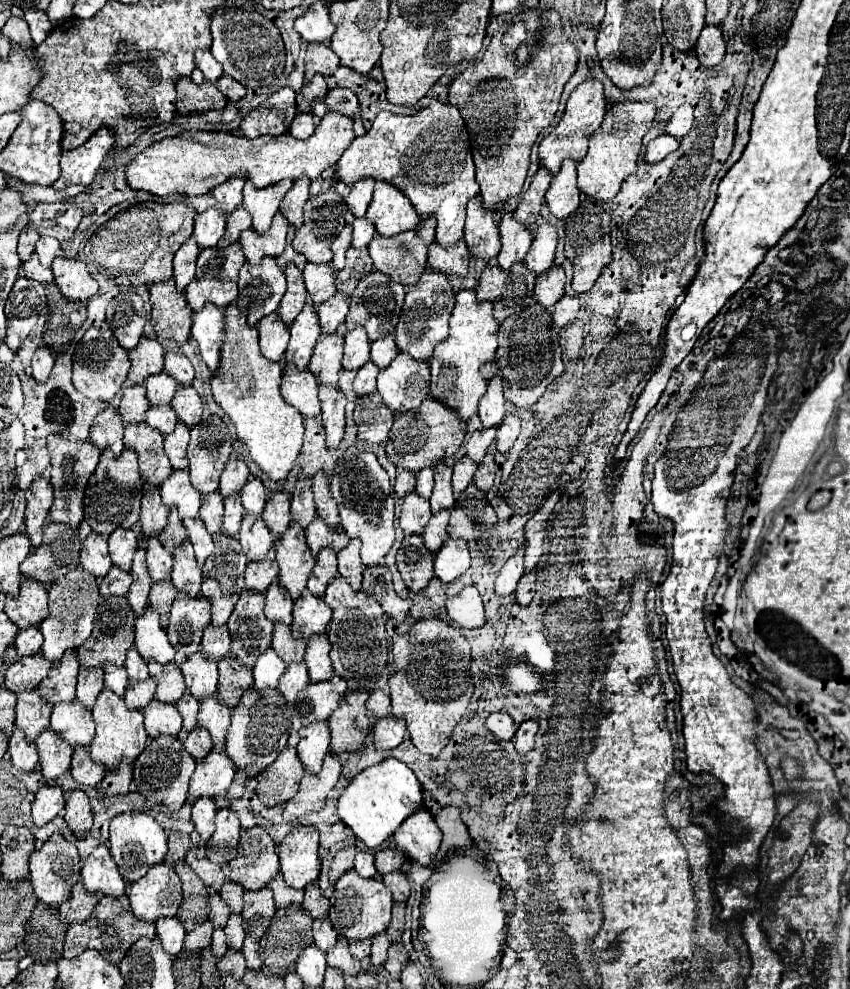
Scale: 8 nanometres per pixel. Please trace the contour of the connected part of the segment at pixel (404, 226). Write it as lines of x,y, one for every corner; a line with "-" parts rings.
375,182
375,194
365,214
381,236
397,236
419,224
419,216
407,196
387,182

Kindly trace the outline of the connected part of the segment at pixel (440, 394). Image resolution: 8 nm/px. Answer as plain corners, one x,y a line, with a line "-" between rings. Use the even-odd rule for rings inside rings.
461,290
455,296
455,308
449,322
449,338
437,346
429,360
431,366
431,398
451,408
459,420
469,422
477,412
479,400
485,396
487,382
481,378
479,368
495,360
497,350
497,322
491,316
491,302
479,302
473,290

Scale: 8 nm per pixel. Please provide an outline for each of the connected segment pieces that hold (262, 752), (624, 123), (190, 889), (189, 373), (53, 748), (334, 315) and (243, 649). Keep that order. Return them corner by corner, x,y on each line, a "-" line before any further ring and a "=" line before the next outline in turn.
277,690
245,692
239,700
239,706
233,708
231,728
225,740
225,752
235,764
235,768
243,772
247,778
255,778
269,764
273,764
279,752
287,746
287,738
291,730
291,716
293,716
293,708
283,700
283,696
=
629,100
615,102
603,118
599,130
589,140
587,156
577,164
577,186
593,202
609,202
617,196
623,180
637,172
641,140
655,118
655,104
637,104
=
179,864
175,868
177,876
181,878
183,886
183,900
177,912
177,918
185,924
183,928
187,932
193,930
193,926
201,924
209,916
209,902
207,902
207,888
205,884
193,874
193,870
187,864
=
167,352
165,354
165,372
173,376
181,386
189,386
195,378
191,362
181,352
=
43,730
35,740
35,746
39,754
41,774
49,784
53,784
59,776
63,776
69,770
73,750
67,748
67,744
63,744
59,736
51,730
=
335,294
325,304
321,304
317,308
321,334
335,334
343,324
347,310
349,310
349,298
343,294
=
243,590
227,622
231,634
231,654
245,668
253,668
261,652
271,648
273,624
265,618
263,606
263,594

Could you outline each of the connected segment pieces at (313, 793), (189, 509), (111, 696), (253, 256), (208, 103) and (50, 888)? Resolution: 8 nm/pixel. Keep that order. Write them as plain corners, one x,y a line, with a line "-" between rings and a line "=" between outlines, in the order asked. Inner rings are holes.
327,754
323,768
317,776
313,774
303,776
303,780
299,782
299,792
283,808
283,820
293,822
307,814
321,812
325,808
329,790
333,790
333,786
337,784
339,774
341,774
341,760
337,756
=
177,470
163,482
161,500
167,508
177,508
181,520
199,516
201,494
191,486
187,470
=
103,688
103,692
99,694
99,698
93,706
93,720
97,726
97,734
89,746
89,752
91,752
91,758
95,762
103,764
107,770
113,772
115,768
119,768
119,764
123,760
133,762
139,756
139,752
143,752
145,742
147,742
147,734
143,728
143,712
129,710
125,706
123,698
117,696
115,692
=
277,214
273,218
273,224
271,224
269,232
265,232
265,234
257,234
253,228
245,230
239,238
245,260
249,264
259,264
263,260
263,256
277,258
285,250
287,230
289,230
289,224
287,224
287,220
283,220
281,214
=
191,78
177,80
177,110
183,116
205,112
205,110
223,110
227,98
217,90
215,84
203,82
201,86
193,84
=
55,832
49,842
41,846
41,850
35,850
31,854
31,864
29,864
29,880
33,886
33,892
37,900
45,906
59,906
65,900
71,898
71,888
79,882
79,872
81,872
81,860
77,854
77,848
73,842
67,842
61,832

